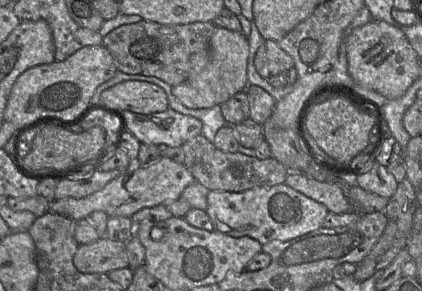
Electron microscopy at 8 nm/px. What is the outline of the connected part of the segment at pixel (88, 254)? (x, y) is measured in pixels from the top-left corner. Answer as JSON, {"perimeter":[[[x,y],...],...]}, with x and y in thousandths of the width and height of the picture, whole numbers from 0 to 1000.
{"perimeter":[[[242,814],[216,838],[187,842],[173,904],[199,942],[256,942],[306,918],[296,838],[256,814]]]}

